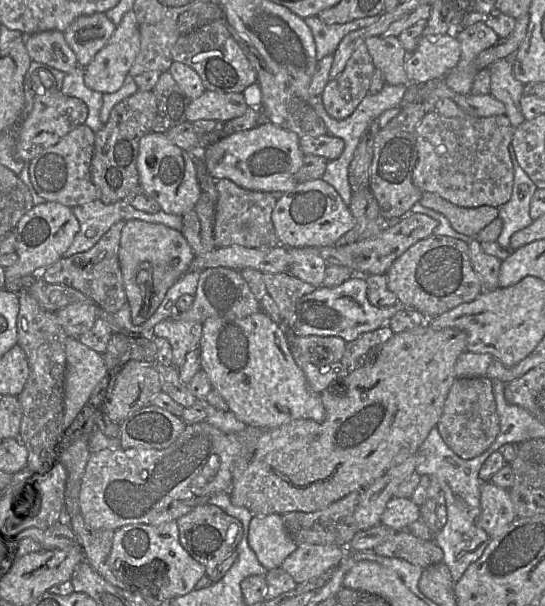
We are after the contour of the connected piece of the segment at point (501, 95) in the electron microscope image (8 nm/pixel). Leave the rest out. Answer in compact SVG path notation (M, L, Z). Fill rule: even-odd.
M505 59L491 64L489 70L491 73L490 94L504 103L505 115L511 125L516 128L526 121L520 105L520 100L525 94L525 85L515 78L513 63Z

